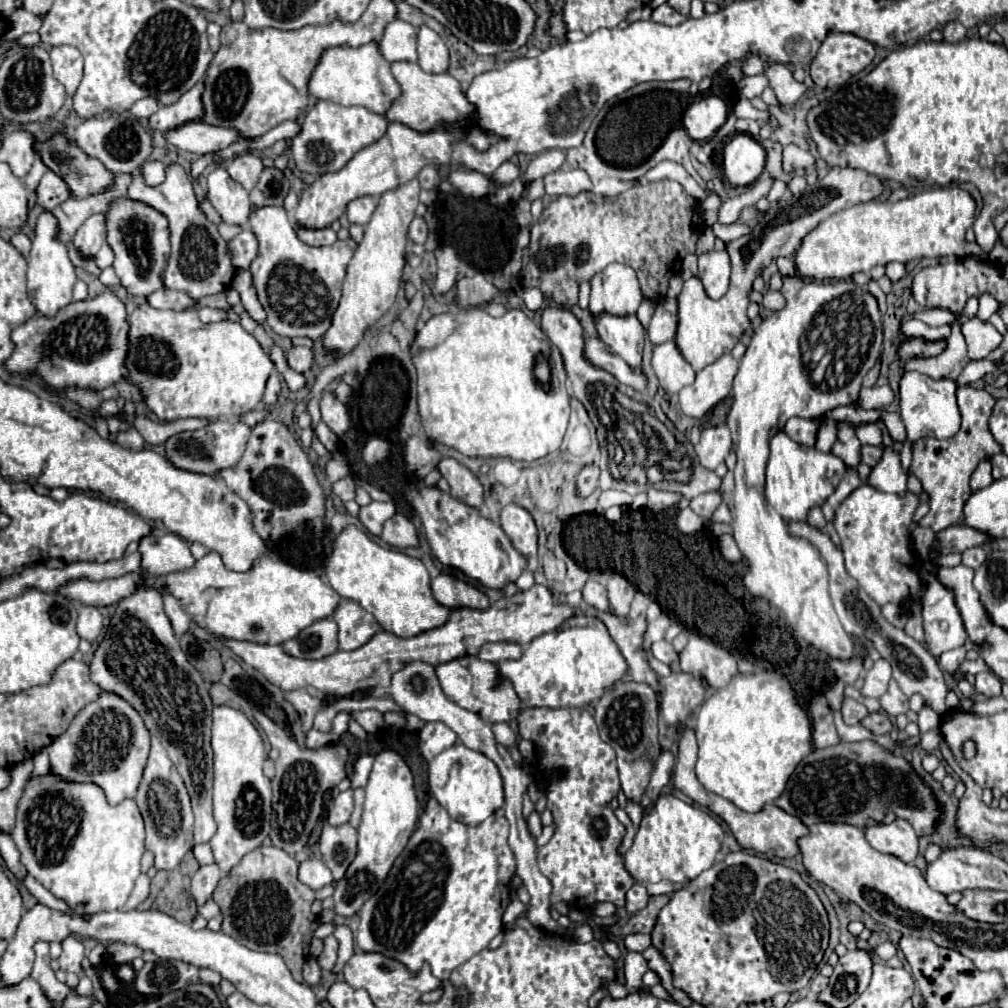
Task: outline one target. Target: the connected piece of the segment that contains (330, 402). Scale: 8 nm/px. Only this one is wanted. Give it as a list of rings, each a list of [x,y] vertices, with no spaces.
[[[324,392],[320,400],[320,410],[322,410],[322,420],[328,424],[328,428],[336,436],[344,436],[346,430],[350,428],[350,416],[346,406],[330,392]]]

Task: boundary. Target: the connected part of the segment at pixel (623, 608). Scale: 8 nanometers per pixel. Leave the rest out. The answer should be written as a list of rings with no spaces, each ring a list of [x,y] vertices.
[[[610,572],[606,580],[608,598],[610,598],[610,612],[626,618],[630,612],[630,602],[634,598],[634,586],[618,572]]]

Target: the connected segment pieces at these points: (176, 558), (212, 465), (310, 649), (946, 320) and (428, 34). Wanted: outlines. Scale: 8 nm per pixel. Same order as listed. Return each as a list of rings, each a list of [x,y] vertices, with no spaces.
[[[164,534],[160,538],[146,536],[138,542],[138,552],[142,556],[142,570],[150,574],[170,574],[186,570],[194,564],[190,554],[190,544],[178,534]]]
[[[210,420],[204,428],[194,432],[180,432],[166,440],[166,458],[176,466],[198,474],[216,474],[222,468],[232,468],[238,464],[246,450],[246,442],[250,438],[250,426],[242,422],[230,420]]]
[[[332,618],[316,620],[312,626],[304,628],[296,638],[282,644],[284,652],[294,658],[324,658],[338,652],[338,626]]]
[[[932,308],[932,310],[926,310],[922,314],[914,314],[914,316],[904,316],[904,320],[910,320],[910,318],[920,318],[930,326],[951,325],[954,321],[951,311],[940,310],[940,308]]]
[[[420,26],[418,30],[418,64],[430,74],[446,72],[450,64],[450,52],[446,44],[434,30],[426,26]]]

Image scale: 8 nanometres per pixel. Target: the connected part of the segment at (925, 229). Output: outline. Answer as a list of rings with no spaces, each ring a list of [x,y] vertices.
[[[960,188],[924,190],[900,202],[870,200],[822,220],[802,238],[802,244],[794,254],[794,264],[802,278],[844,280],[856,272],[886,266],[888,262],[908,264],[912,260],[936,256],[974,256],[976,260],[988,260],[976,244],[974,248],[964,244],[964,232],[974,224],[974,216],[976,202]]]

